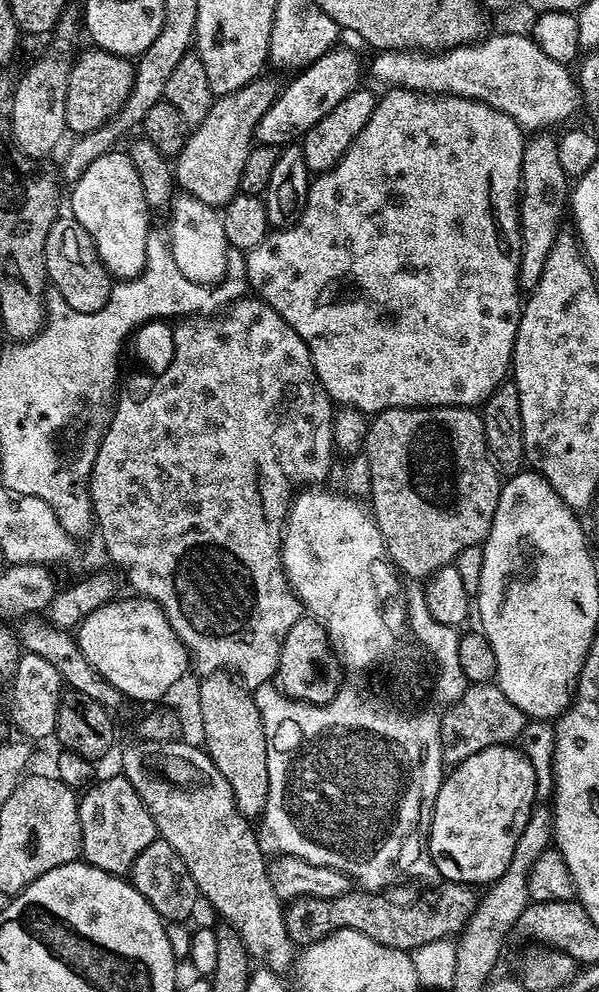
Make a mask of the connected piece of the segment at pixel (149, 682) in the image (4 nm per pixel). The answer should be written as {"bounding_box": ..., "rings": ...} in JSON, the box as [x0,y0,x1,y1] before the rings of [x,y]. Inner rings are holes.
{"bounding_box":[74,594,190,701],"rings":[[[128,594],[125,600],[117,598],[103,604],[80,621],[74,635],[86,662],[127,699],[159,701],[190,668],[188,649],[170,626],[164,609],[147,596]]]}

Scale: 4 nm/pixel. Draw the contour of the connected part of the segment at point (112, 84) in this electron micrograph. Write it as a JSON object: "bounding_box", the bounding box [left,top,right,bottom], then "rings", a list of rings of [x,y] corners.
{"bounding_box":[66,47,136,134],"rings":[[[97,47],[91,51],[75,57],[66,90],[66,128],[72,134],[83,134],[101,128],[111,116],[122,110],[134,86],[136,70],[129,57],[115,56],[113,52],[103,52]]]}

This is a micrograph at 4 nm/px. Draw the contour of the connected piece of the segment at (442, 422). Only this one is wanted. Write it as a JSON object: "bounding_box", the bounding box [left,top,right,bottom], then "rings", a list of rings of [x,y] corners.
{"bounding_box":[363,407,502,578],"rings":[[[475,407],[462,408],[387,408],[371,417],[368,433],[364,439],[363,455],[370,462],[370,478],[372,479],[372,495],[370,497],[370,515],[375,520],[378,530],[388,547],[388,558],[405,577],[427,578],[437,569],[453,563],[466,546],[483,545],[484,539],[490,534],[490,526],[494,522],[494,510],[498,510],[498,498],[502,487],[502,477],[494,470],[492,460],[488,457],[488,447],[484,437],[484,417]]]}

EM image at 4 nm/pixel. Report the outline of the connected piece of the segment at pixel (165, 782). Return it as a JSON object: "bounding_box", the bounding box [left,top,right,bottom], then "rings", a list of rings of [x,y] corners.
{"bounding_box":[120,738,294,972],"rings":[[[184,738],[139,739],[126,745],[120,756],[122,775],[154,818],[159,839],[178,850],[201,897],[240,935],[249,957],[270,972],[289,971],[294,964],[294,945],[284,921],[286,908],[270,886],[265,849],[248,825],[249,817],[238,810],[230,782],[222,778],[222,770],[212,764],[207,751],[195,743]]]}

